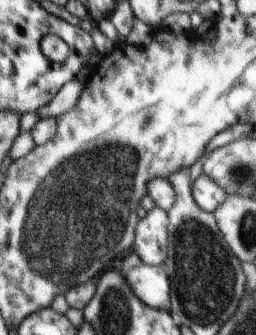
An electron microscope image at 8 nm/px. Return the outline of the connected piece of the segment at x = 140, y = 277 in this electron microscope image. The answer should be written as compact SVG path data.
M139 264L124 270L130 289L145 305L171 313L171 283L164 266Z

